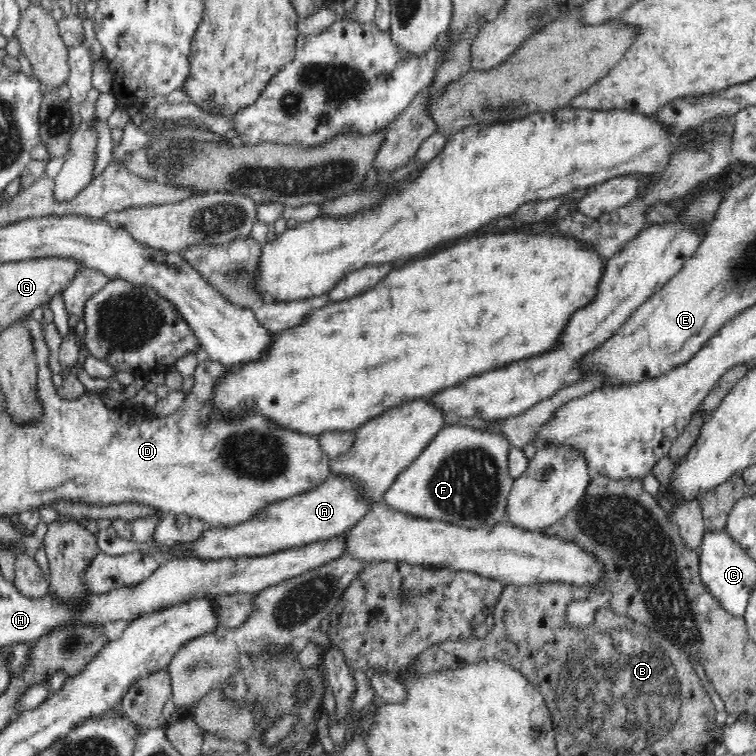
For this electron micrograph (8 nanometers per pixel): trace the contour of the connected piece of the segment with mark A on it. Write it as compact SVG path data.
M329 476L322 484L302 494L265 503L251 519L236 523L231 527L210 527L194 540L192 544L170 548L168 552L180 558L196 558L196 561L219 561L238 557L260 557L279 553L286 548L312 544L331 539L350 531L371 509L374 502L361 500L353 481L342 476Z

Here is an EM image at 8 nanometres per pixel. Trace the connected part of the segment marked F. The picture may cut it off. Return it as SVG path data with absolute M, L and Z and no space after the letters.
M460 421L446 425L425 446L383 494L390 509L410 517L444 521L456 526L494 526L505 518L505 501L512 488L508 470L510 443L498 432L486 432L479 424Z

